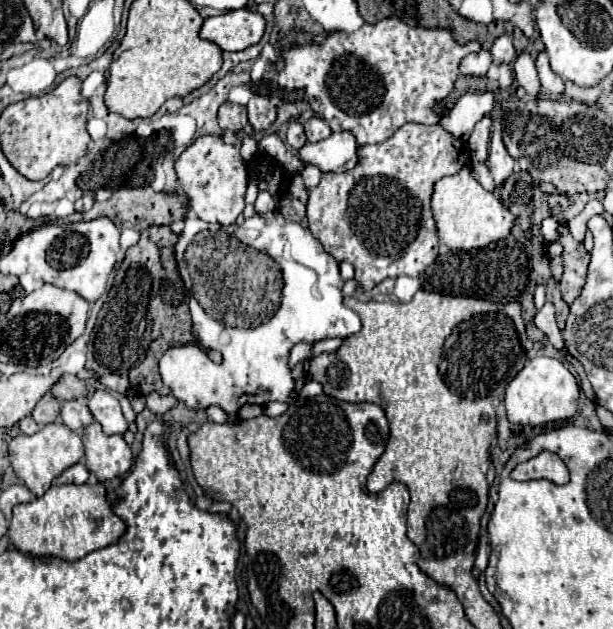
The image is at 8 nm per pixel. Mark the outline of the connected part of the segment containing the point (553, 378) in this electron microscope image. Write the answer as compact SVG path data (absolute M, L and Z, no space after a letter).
M537 356L529 364L523 366L523 370L507 384L505 390L505 406L507 406L507 418L513 424L531 424L541 426L547 422L567 420L577 412L577 400L579 400L579 386L573 374L565 368L565 364L557 358Z

